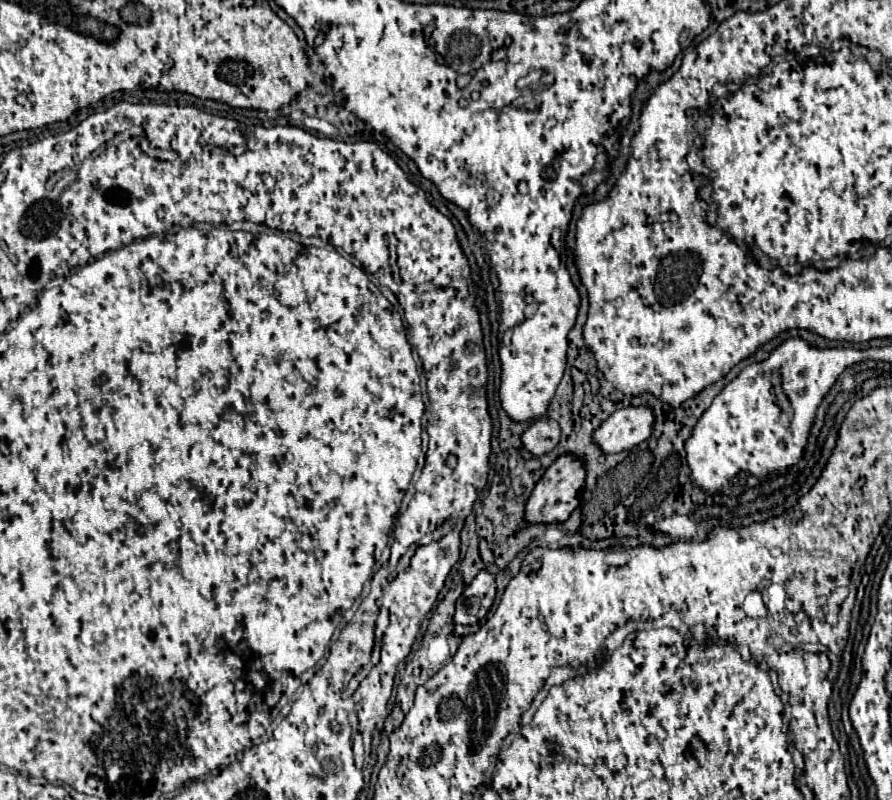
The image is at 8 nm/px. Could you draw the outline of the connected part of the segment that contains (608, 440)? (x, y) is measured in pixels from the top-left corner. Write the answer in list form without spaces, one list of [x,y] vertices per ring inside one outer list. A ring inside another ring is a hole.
[[[625,407],[611,413],[591,435],[595,445],[611,455],[643,443],[653,431],[653,413],[649,407]]]

